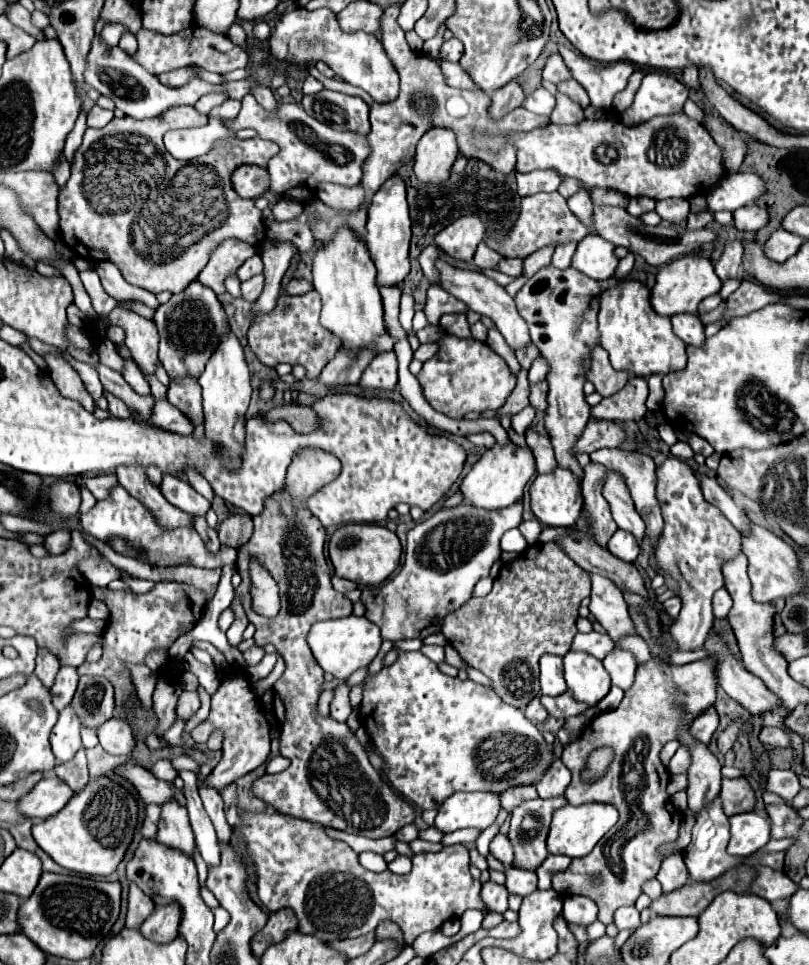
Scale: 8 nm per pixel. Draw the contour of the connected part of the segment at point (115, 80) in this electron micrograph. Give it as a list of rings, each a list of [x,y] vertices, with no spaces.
[[[96,33],[92,41],[92,49],[88,51],[88,69],[84,71],[84,81],[88,81],[88,85],[92,85],[102,95],[108,95],[118,109],[122,109],[126,115],[134,119],[158,117],[166,109],[178,107],[178,105],[194,105],[202,95],[212,91],[228,91],[232,99],[242,99],[246,93],[250,93],[248,87],[256,83],[254,79],[242,79],[242,81],[230,81],[224,85],[210,85],[206,81],[192,79],[188,81],[188,85],[168,87],[168,85],[162,85],[156,75],[136,65],[136,61],[132,61],[132,57],[126,51],[122,51],[120,47],[108,47],[106,43],[102,43],[100,33]]]

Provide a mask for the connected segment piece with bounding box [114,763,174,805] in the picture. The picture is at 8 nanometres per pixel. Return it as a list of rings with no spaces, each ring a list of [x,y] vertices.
[[[134,763],[118,765],[114,769],[114,775],[130,781],[136,787],[136,791],[144,803],[162,805],[168,799],[174,799],[174,787],[170,787],[166,781],[152,777],[152,773],[140,765],[134,765]]]

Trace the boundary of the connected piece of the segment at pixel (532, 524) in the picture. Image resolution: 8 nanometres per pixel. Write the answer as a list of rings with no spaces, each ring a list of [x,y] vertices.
[[[532,519],[532,521],[522,521],[520,531],[522,531],[522,535],[526,537],[526,541],[532,543],[532,541],[536,539],[536,533],[542,531],[542,527],[540,527],[540,523],[538,523],[536,519]]]

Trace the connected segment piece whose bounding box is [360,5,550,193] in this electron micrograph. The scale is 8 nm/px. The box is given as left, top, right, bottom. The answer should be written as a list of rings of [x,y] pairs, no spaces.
[[[390,5],[384,9],[384,15],[380,19],[380,31],[382,31],[382,45],[388,57],[392,59],[394,67],[400,73],[400,95],[396,101],[390,103],[372,103],[370,107],[370,123],[372,131],[368,133],[368,141],[372,145],[372,153],[364,165],[364,179],[362,187],[370,189],[376,193],[382,183],[392,177],[404,163],[408,163],[414,157],[416,143],[420,137],[432,129],[432,127],[444,127],[444,129],[454,129],[458,149],[462,157],[468,159],[480,159],[488,163],[492,169],[500,173],[510,173],[510,167],[514,165],[514,147],[506,145],[498,157],[492,157],[476,147],[472,147],[470,137],[472,131],[492,131],[492,133],[510,133],[510,131],[530,131],[536,127],[544,127],[550,123],[550,117],[540,117],[534,113],[528,113],[526,109],[518,107],[512,113],[504,115],[502,121],[496,121],[488,117],[488,105],[490,97],[484,91],[464,91],[464,89],[454,89],[444,83],[444,75],[440,69],[440,63],[436,59],[430,59],[422,51],[410,49],[410,45],[404,39],[404,31],[396,23],[396,17],[400,13],[400,5]]]

